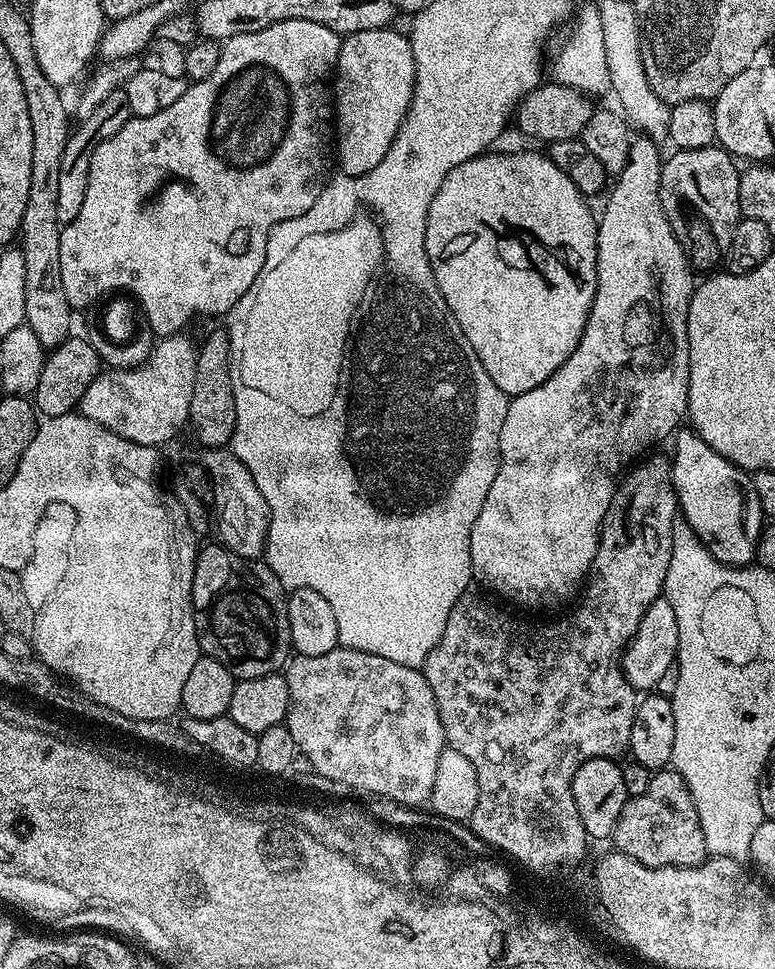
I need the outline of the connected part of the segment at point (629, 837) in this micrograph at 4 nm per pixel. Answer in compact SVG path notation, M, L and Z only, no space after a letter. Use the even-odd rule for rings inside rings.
M675 770L657 771L646 788L646 794L629 798L611 839L616 840L615 851L651 868L689 868L710 856L694 798Z

